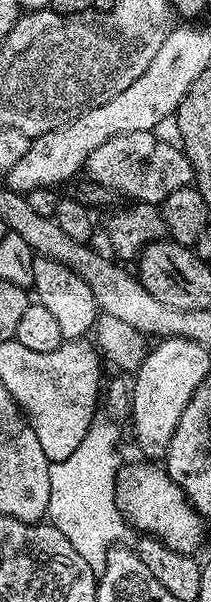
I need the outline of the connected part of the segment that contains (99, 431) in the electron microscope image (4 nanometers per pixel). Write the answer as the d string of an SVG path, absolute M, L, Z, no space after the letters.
M112 423L92 424L81 446L77 446L69 458L51 464L49 470L51 497L47 510L50 523L61 530L69 542L73 542L73 550L89 562L89 570L93 570L96 578L103 575L111 549L122 545L129 533L129 525L119 512L119 503L115 501L115 479L121 467L119 432L120 429Z

